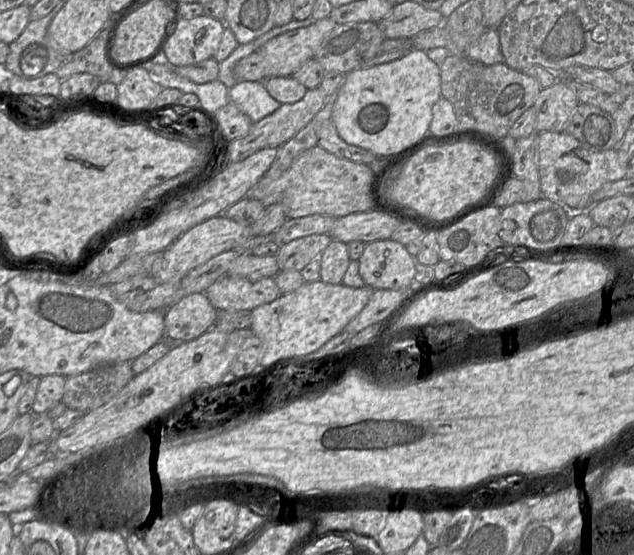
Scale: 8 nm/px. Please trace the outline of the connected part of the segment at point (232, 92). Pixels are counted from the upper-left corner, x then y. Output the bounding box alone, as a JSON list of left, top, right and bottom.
[229,81,281,123]

